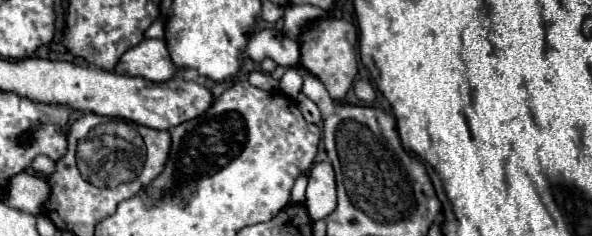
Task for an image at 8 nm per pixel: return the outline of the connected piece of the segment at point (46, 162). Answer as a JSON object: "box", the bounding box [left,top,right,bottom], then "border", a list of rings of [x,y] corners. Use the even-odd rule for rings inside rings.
{"box":[31,155,54,173],"border":[[[40,155],[34,159],[31,164],[31,167],[40,172],[44,173],[53,173],[54,172],[54,161],[50,158]]]}

